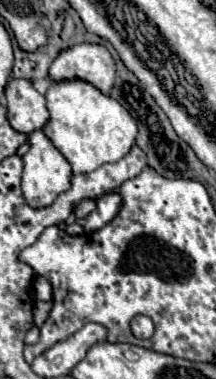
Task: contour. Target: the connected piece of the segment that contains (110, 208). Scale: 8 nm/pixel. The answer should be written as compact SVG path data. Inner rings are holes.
M108 193L108 195L104 195L102 199L98 199L96 201L96 213L104 213L104 225L108 225L116 215L118 215L118 211L120 211L120 195L116 195L116 193Z

